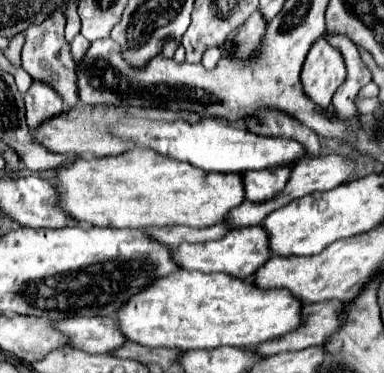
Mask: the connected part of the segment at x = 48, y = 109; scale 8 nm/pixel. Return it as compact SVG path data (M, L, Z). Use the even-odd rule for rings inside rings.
M32 81L30 89L24 95L24 103L26 103L26 117L30 117L28 119L30 129L36 129L46 119L64 111L62 97L42 81Z

